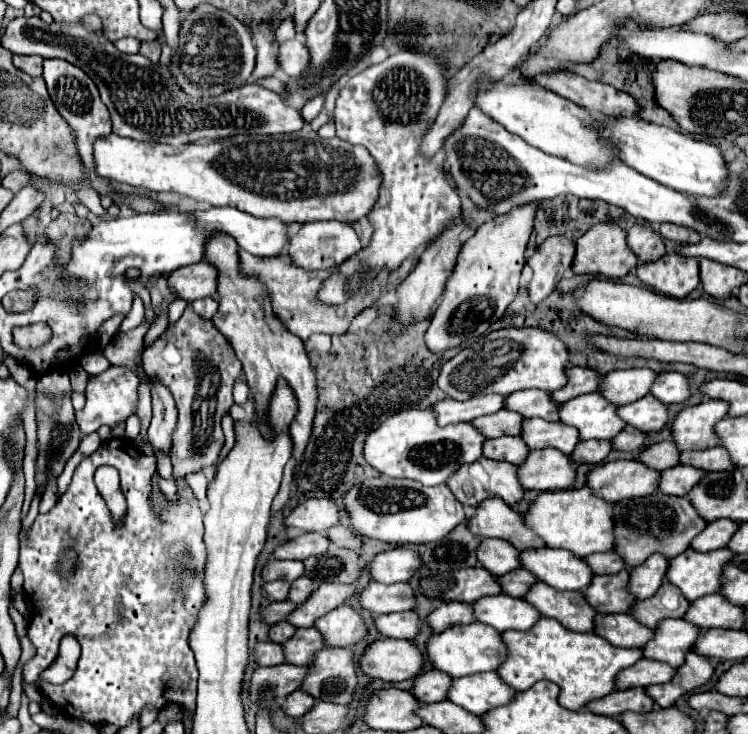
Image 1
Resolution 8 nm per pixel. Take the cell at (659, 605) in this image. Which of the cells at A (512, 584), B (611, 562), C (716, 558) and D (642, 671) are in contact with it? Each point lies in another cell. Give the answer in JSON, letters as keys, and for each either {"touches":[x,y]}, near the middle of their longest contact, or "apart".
{"A":"apart","B":"apart","C":{"touches":[679,589]},"D":"apart"}

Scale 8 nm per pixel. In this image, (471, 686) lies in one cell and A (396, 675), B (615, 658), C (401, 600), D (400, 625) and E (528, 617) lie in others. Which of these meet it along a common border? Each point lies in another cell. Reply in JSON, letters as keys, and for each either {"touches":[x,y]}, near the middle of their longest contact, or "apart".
{"A":"apart","B":{"touches":[504,681]},"C":"apart","D":"apart","E":"apart"}

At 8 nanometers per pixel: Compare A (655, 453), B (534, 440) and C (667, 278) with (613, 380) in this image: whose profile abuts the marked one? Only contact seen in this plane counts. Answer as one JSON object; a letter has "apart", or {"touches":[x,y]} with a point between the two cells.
{"A":"apart","B":"apart","C":"apart"}

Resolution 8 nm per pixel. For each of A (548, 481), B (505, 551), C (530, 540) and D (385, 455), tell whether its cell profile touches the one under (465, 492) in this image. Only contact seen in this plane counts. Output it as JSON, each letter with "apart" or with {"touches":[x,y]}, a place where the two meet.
{"A":{"touches":[518,479]},"B":"apart","C":{"touches":[493,496]},"D":{"touches":[461,466]}}

